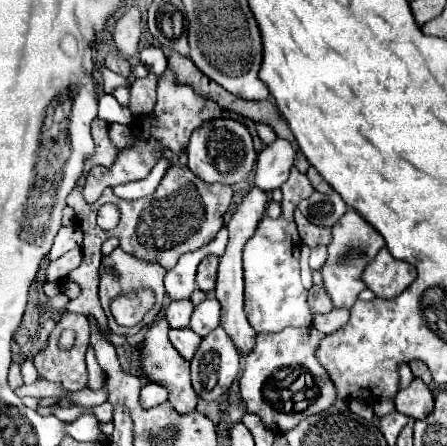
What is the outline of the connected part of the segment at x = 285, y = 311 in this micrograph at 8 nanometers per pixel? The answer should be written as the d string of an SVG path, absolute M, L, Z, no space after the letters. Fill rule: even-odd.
M293 166L290 179L280 189L282 215L278 219L262 217L256 233L248 239L244 247L244 309L256 333L278 333L286 327L308 327L312 323L312 313L306 303L308 291L302 287L300 281L300 237L294 223L294 209L302 199L310 197L314 188L310 185L308 177Z

